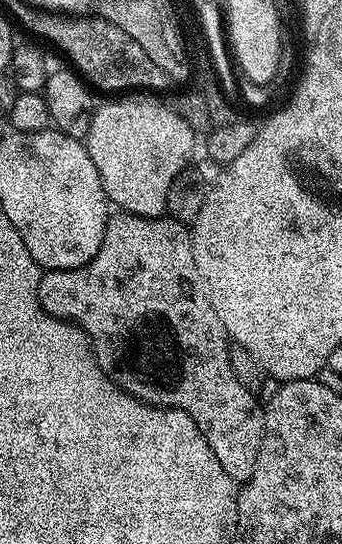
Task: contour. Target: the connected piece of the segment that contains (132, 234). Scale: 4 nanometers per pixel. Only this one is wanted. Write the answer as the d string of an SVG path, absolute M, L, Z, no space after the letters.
M115 213L108 218L105 225L105 237L101 241L101 249L97 249L97 257L89 261L87 266L69 269L68 271L48 271L44 270L39 277L39 300L41 305L50 315L58 319L65 319L68 323L74 323L91 340L91 350L95 353L95 360L100 369L112 379L123 391L128 391L134 399L140 399L143 403L153 403L157 407L172 407L178 411L189 413L201 429L205 441L209 441L209 449L213 449L213 457L221 461L221 469L233 477L236 485L242 485L253 477L253 469L257 469L257 453L261 449L263 440L263 412L265 410L262 402L258 403L256 392L245 389L241 381L237 381L237 376L233 374L231 364L232 344L227 338L225 329L213 309L211 300L207 297L207 292L203 285L203 280L197 273L197 261L193 261L193 245L191 244L191 232L188 224L179 223L170 217L141 217L140 215L128 215L126 213Z

